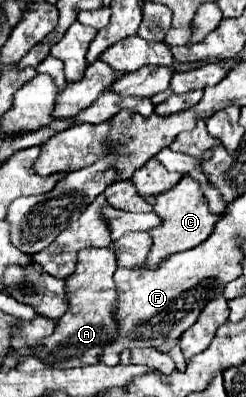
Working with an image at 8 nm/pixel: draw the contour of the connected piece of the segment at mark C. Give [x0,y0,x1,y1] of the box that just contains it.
[147,176,223,266]

